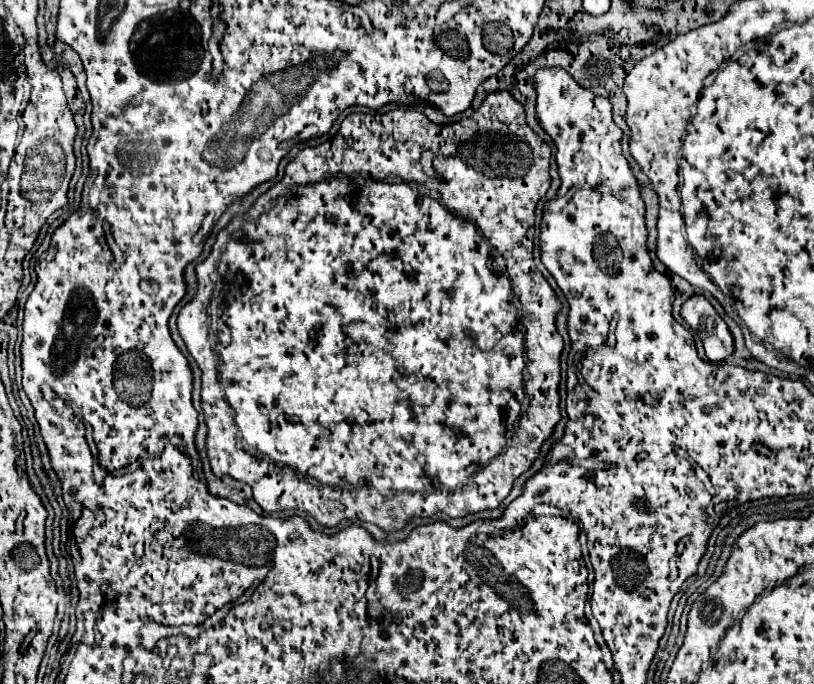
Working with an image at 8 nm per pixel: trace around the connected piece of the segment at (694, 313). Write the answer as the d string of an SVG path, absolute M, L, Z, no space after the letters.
M694 294L682 304L682 318L702 340L708 360L720 362L734 352L734 338L726 322L702 294Z

